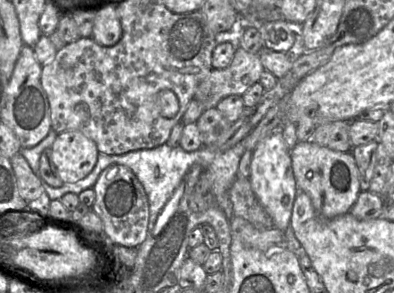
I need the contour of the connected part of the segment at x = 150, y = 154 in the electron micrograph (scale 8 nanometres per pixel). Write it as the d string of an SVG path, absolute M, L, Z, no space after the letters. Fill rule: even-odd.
M162 144L153 149L140 149L130 151L120 155L98 154L97 162L93 170L82 180L76 183L64 184L61 187L54 188L42 180L42 186L50 200L60 200L66 193L79 195L83 190L93 188L100 173L112 164L119 164L128 167L140 181L148 197L149 202L149 221L147 235L149 235L156 223L159 213L172 196L175 189L183 181L183 178L192 165L197 163L199 150L188 152L180 146L170 147L168 144Z

